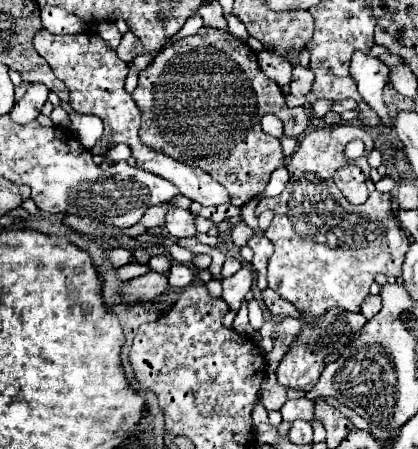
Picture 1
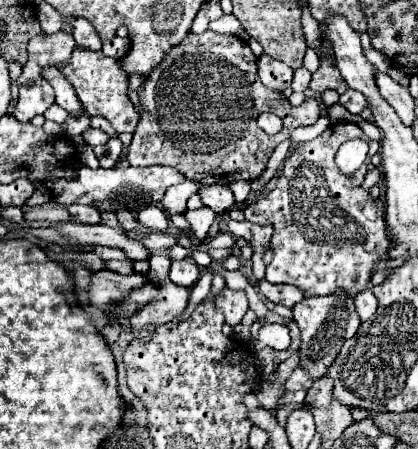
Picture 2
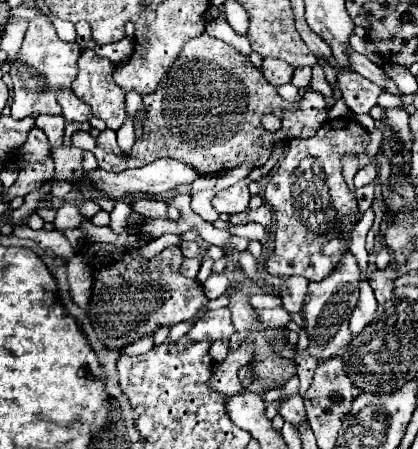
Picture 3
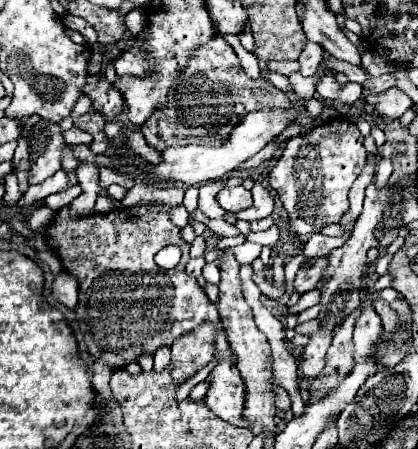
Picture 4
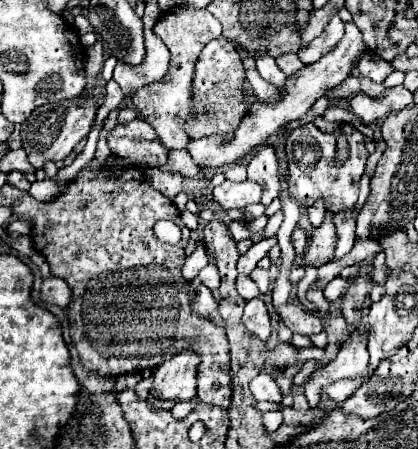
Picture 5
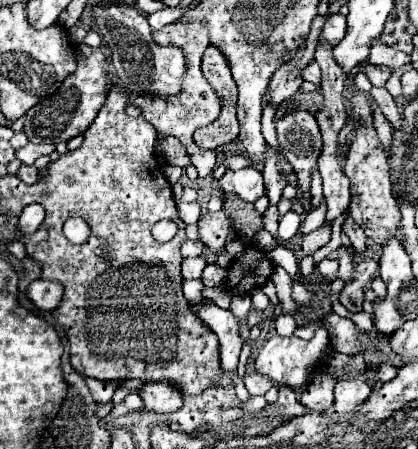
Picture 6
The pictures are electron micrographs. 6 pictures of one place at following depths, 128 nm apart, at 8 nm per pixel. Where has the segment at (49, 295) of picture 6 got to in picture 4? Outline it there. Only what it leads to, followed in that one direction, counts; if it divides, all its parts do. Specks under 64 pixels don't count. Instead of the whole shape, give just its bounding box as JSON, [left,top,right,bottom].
[52,272,78,308]

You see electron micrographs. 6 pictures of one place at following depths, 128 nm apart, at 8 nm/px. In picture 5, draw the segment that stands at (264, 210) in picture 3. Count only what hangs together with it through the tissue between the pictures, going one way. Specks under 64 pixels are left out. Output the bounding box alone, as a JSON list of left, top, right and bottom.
[248,144,280,206]

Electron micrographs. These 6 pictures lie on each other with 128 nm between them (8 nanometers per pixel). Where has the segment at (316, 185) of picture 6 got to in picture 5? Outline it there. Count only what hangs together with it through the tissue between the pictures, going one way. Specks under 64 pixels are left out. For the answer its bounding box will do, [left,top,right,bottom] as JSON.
[306,198,324,226]

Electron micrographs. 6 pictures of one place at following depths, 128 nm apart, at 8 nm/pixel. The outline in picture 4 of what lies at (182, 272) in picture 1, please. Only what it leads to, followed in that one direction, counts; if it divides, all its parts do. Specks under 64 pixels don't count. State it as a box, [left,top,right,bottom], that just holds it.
[186,256,206,278]

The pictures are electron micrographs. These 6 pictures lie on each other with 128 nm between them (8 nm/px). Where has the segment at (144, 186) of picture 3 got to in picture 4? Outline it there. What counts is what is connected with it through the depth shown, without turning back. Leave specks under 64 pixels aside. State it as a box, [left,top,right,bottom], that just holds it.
[150,62,334,186]

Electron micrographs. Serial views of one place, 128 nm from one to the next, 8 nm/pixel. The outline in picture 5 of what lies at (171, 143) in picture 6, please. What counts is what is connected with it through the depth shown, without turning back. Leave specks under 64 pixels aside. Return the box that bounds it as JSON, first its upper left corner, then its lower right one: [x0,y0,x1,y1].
[108,118,168,168]

